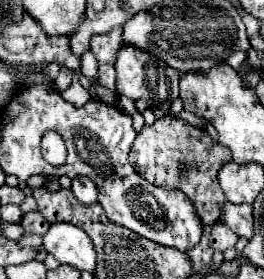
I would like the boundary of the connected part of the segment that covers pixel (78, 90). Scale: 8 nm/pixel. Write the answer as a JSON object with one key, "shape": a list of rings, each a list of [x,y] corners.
{"shape":[[[74,74],[73,77],[74,81],[71,86],[60,93],[60,95],[65,97],[66,100],[72,103],[75,107],[79,108],[89,101],[91,95],[89,95],[89,91],[81,85],[78,75]]]}

